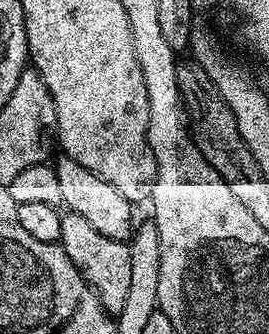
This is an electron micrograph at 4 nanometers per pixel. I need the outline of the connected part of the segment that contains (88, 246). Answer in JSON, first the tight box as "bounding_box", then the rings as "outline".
{"bounding_box":[60,212,132,316],"outline":[[[69,212],[62,214],[60,232],[62,233],[60,245],[68,256],[68,260],[76,264],[76,268],[92,287],[103,308],[112,316],[117,316],[124,308],[128,297],[130,273],[132,272],[129,245],[126,242],[104,236],[104,232],[96,232],[96,228],[92,228],[92,224],[84,220],[84,216],[76,216]]]}

